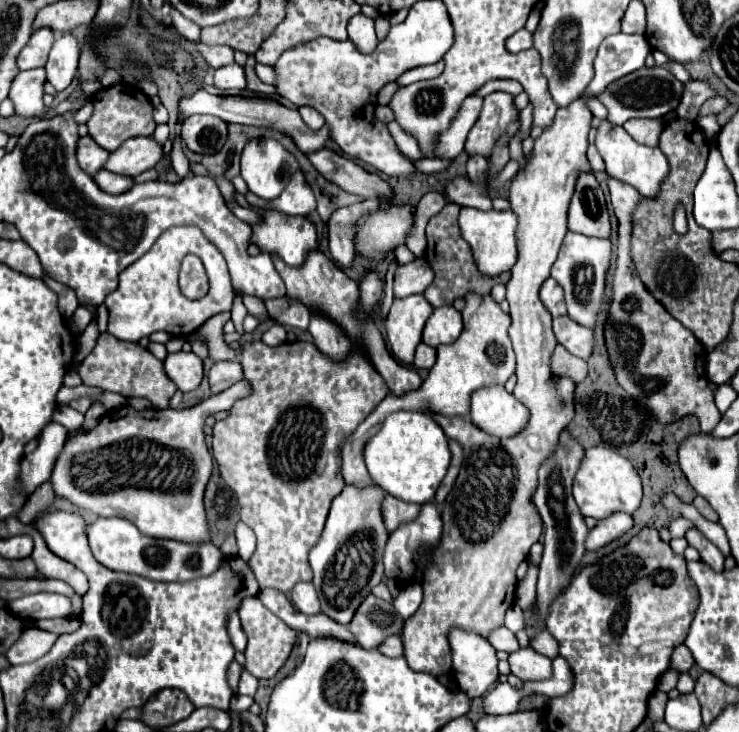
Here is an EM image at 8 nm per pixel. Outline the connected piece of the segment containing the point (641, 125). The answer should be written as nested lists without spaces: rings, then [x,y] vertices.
[[[632,118],[624,124],[626,132],[644,146],[658,146],[660,132],[664,128],[664,120],[648,120],[648,118]]]

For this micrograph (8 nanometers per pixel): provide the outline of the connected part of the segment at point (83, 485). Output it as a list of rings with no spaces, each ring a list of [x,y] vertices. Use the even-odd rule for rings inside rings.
[[[238,382],[234,384],[232,388],[216,394],[216,396],[210,396],[206,398],[204,402],[192,406],[192,408],[180,408],[180,410],[146,410],[146,412],[138,412],[130,406],[122,406],[118,410],[112,410],[108,414],[104,414],[100,418],[100,422],[92,428],[92,430],[84,430],[82,426],[76,428],[76,430],[70,430],[68,438],[66,438],[66,444],[54,464],[54,470],[52,470],[52,476],[50,476],[50,484],[52,484],[52,490],[56,492],[56,496],[60,498],[66,498],[70,500],[74,506],[86,510],[86,512],[92,512],[96,516],[118,516],[118,518],[124,518],[124,520],[130,520],[142,534],[146,536],[152,536],[152,538],[172,538],[172,540],[182,540],[182,542],[206,542],[210,540],[208,536],[208,524],[206,524],[206,512],[204,512],[204,504],[202,504],[202,498],[204,498],[204,488],[206,488],[206,482],[210,478],[210,472],[212,472],[212,456],[208,452],[208,446],[204,442],[204,420],[220,410],[230,410],[234,406],[234,402],[242,396],[246,396],[250,390],[250,386],[244,384],[244,382]]]

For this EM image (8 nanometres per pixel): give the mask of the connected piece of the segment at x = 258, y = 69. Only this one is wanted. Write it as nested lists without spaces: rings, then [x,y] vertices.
[[[256,64],[256,66],[254,66],[254,72],[256,72],[256,76],[258,76],[262,82],[266,82],[266,84],[274,84],[274,82],[276,82],[276,72],[274,72],[272,66]]]

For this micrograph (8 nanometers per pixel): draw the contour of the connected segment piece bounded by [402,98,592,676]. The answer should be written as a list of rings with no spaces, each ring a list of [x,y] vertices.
[[[578,98],[578,100],[574,100],[572,104],[568,104],[568,108],[558,108],[552,126],[548,126],[548,128],[542,132],[542,136],[536,138],[530,160],[526,162],[524,170],[520,170],[520,172],[514,176],[512,186],[510,186],[510,198],[508,198],[508,202],[510,202],[512,212],[518,216],[518,230],[516,230],[518,262],[514,264],[514,268],[512,268],[512,278],[510,278],[510,282],[508,282],[508,286],[506,286],[506,288],[508,288],[508,292],[506,292],[506,300],[510,302],[510,318],[512,318],[512,324],[510,324],[510,338],[512,338],[514,352],[516,352],[516,376],[518,376],[518,384],[516,384],[516,388],[514,388],[514,396],[518,396],[518,400],[530,410],[530,418],[528,418],[528,424],[526,424],[524,432],[512,436],[510,440],[498,440],[498,442],[502,444],[502,446],[498,446],[498,444],[496,444],[496,436],[490,436],[488,432],[476,428],[476,426],[472,424],[470,418],[440,416],[440,414],[436,414],[436,412],[432,412],[432,410],[426,408],[426,412],[430,412],[430,416],[442,426],[442,430],[446,432],[446,436],[448,436],[450,440],[460,442],[460,446],[464,448],[464,462],[462,462],[462,468],[460,468],[460,474],[458,474],[458,478],[456,478],[456,484],[454,484],[452,492],[448,494],[446,502],[442,504],[442,522],[444,522],[444,530],[442,530],[440,544],[436,544],[434,548],[426,550],[426,554],[424,554],[424,558],[430,562],[430,564],[426,566],[424,582],[422,582],[424,600],[422,600],[418,612],[416,612],[412,618],[406,620],[404,630],[402,630],[404,658],[406,658],[408,666],[410,666],[412,670],[416,670],[416,672],[426,672],[426,674],[432,674],[432,676],[440,676],[440,674],[446,674],[446,672],[452,668],[452,654],[450,654],[448,636],[446,636],[448,630],[450,630],[452,626],[460,626],[460,628],[466,628],[466,630],[480,632],[482,636],[488,636],[490,630],[500,628],[500,626],[504,624],[504,612],[514,604],[516,568],[518,568],[520,562],[526,560],[526,556],[528,556],[528,552],[530,552],[530,546],[532,546],[534,542],[538,542],[540,536],[542,536],[542,518],[540,518],[540,514],[536,512],[536,506],[532,504],[532,494],[534,494],[534,490],[536,490],[536,486],[538,486],[538,468],[540,468],[540,464],[552,454],[552,448],[556,448],[556,444],[558,444],[558,436],[560,436],[560,432],[562,432],[562,430],[572,422],[572,418],[574,418],[574,382],[572,382],[570,378],[558,378],[558,380],[552,380],[550,360],[552,352],[557,345],[557,340],[554,338],[554,332],[552,332],[552,316],[550,316],[548,308],[544,308],[544,304],[542,304],[542,300],[540,300],[540,288],[542,288],[544,280],[548,280],[548,276],[550,276],[550,268],[552,268],[552,264],[554,264],[554,260],[556,260],[556,256],[558,256],[558,250],[560,250],[560,244],[562,244],[562,240],[564,240],[564,234],[568,232],[568,228],[566,228],[566,212],[568,212],[568,204],[570,204],[570,198],[572,198],[572,192],[574,192],[574,186],[576,186],[576,178],[578,178],[580,172],[590,172],[590,164],[588,164],[588,160],[586,160],[586,148],[588,148],[588,132],[590,132],[592,114],[590,114],[588,108],[586,108],[586,100],[588,100],[588,98]]]

